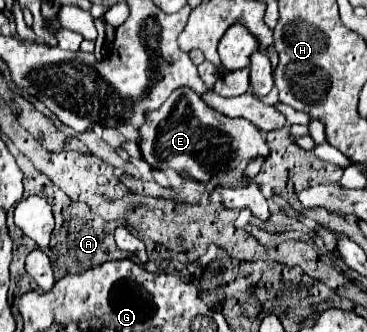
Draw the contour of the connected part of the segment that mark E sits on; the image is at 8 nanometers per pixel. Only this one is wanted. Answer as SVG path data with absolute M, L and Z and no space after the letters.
M179 87L159 111L151 113L147 123L139 127L143 159L155 169L175 169L187 173L197 181L209 181L221 167L237 169L245 167L249 159L257 155L269 155L267 143L253 123L245 119L229 119L219 111L213 111L199 93L189 87Z

